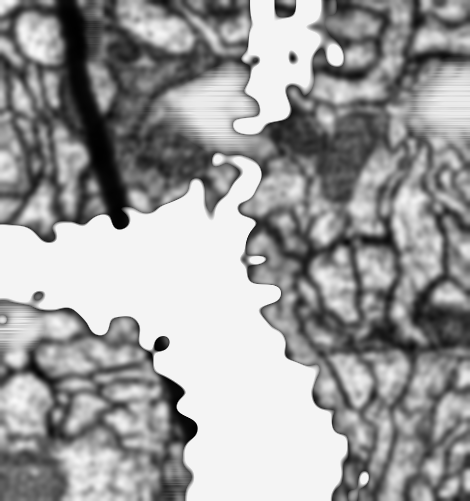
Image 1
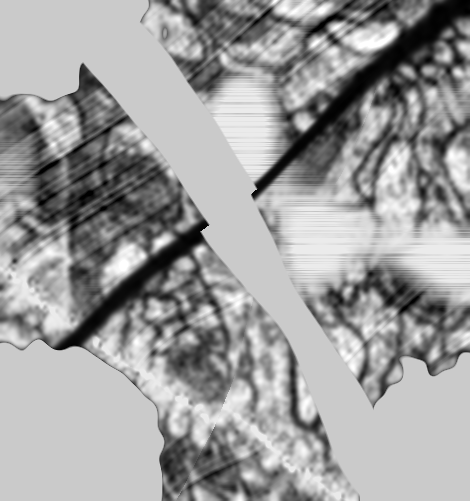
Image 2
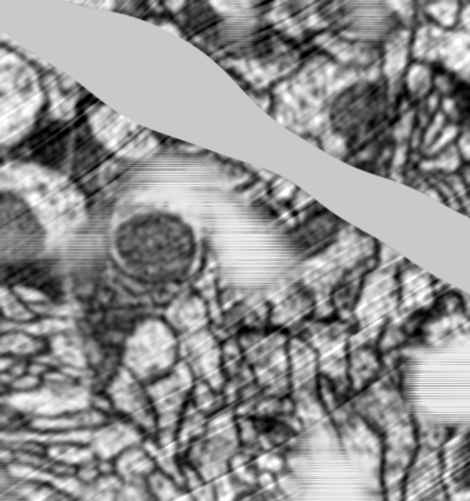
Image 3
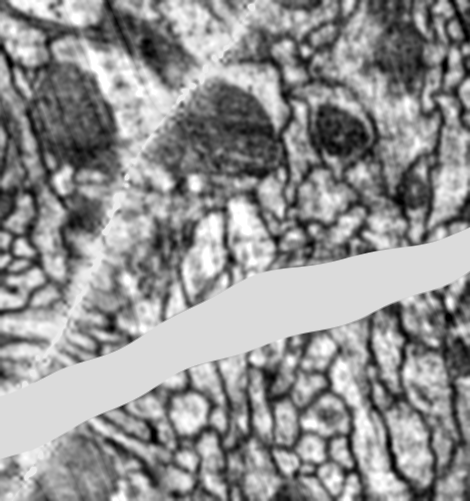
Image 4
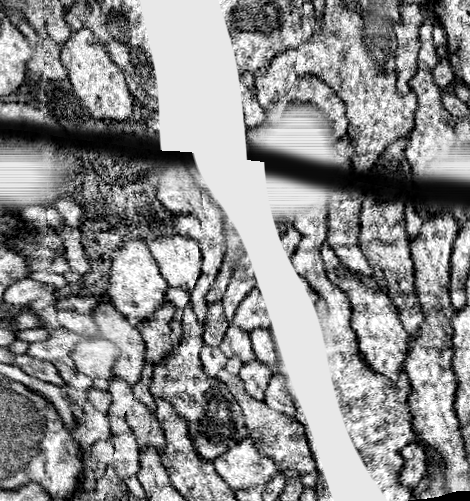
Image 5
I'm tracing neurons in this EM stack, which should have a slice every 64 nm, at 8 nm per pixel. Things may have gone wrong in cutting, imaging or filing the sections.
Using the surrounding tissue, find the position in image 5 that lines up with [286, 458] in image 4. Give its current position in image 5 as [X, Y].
[212, 356]

